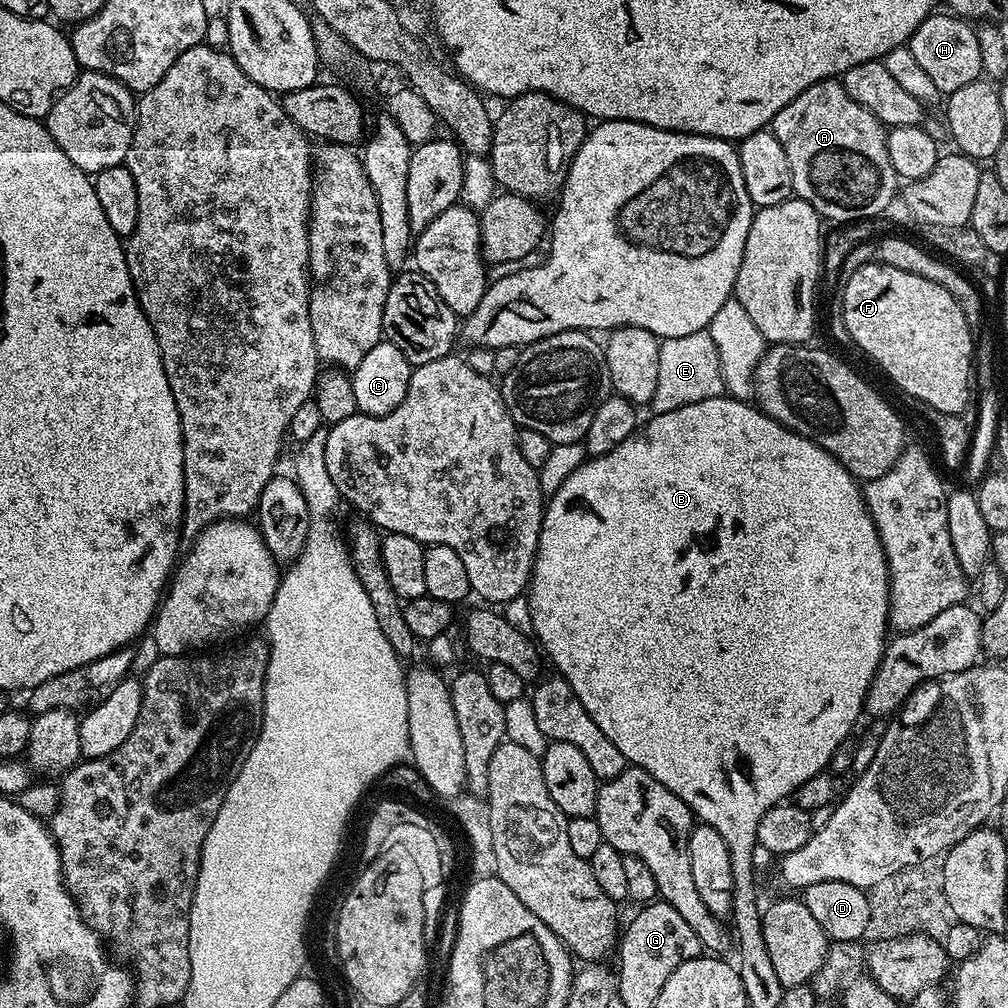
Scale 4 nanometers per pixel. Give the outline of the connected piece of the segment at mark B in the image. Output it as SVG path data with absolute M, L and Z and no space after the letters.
M725 394L706 398L702 402L694 402L690 406L682 406L678 410L670 410L666 414L655 414L651 419L645 424L643 421L632 436L626 438L626 442L614 446L612 452L586 459L566 478L553 496L547 497L544 521L540 527L540 537L538 538L536 561L532 567L532 578L528 581L526 589L532 619L531 631L542 649L543 655L547 659L548 656L552 659L552 664L556 667L553 669L572 687L574 694L578 694L578 702L582 702L582 706L586 706L586 714L590 714L590 718L594 718L594 723L602 730L602 734L606 734L606 738L610 738L610 742L614 742L614 746L618 746L618 750L622 750L629 765L646 770L654 778L658 778L658 782L662 782L662 786L666 786L666 790L678 794L678 798L682 798L682 802L686 802L686 806L699 823L714 826L714 830L718 830L718 834L722 834L722 838L732 850L733 870L753 868L754 864L744 864L744 848L749 848L753 853L757 851L756 835L758 834L758 822L762 822L762 814L766 814L766 810L770 810L775 804L785 803L810 778L821 775L829 767L831 756L842 745L843 740L853 735L852 727L855 726L860 712L862 716L865 711L868 692L872 688L872 680L876 677L880 662L884 659L886 641L890 636L888 559L884 553L876 524L872 520L872 515L868 513L864 493L856 477L849 474L829 452L822 450L822 446L810 442L810 438L798 434L792 428L782 426L777 420L761 412L759 407Z

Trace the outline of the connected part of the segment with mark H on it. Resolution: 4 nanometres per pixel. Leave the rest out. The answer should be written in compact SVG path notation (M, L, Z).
M943 11L929 14L922 26L914 30L906 46L922 66L923 72L932 79L934 86L938 86L941 94L947 94L981 79L986 61L980 49L977 29L969 21Z

